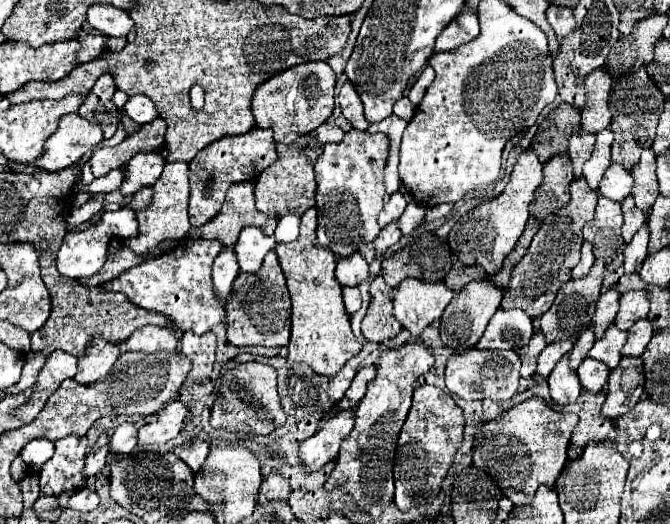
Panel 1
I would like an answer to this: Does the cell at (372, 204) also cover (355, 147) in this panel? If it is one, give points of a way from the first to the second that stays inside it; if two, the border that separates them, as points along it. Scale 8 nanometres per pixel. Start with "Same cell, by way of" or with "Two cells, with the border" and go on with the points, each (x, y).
Same cell, by way of (363, 196)

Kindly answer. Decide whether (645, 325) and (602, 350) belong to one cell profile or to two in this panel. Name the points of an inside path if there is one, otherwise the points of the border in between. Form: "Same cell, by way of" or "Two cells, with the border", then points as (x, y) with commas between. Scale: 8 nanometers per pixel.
Two cells, with the border (623, 357), (621, 351), (627, 340), (627, 331)

